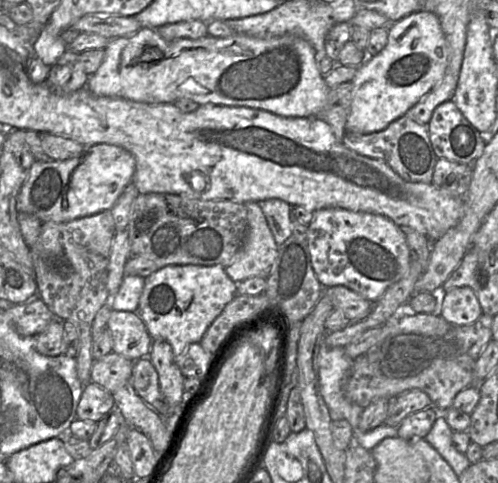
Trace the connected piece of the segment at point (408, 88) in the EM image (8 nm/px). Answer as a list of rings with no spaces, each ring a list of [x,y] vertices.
[[[426,10],[414,12],[388,27],[388,42],[377,55],[367,57],[352,79],[353,95],[345,133],[369,134],[385,129],[425,97],[443,78],[448,64],[448,44],[437,15]]]

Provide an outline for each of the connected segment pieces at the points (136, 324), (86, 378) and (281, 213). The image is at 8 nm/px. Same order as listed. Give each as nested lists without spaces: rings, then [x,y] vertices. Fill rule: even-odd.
[[[111,310],[106,327],[112,337],[112,352],[132,361],[148,356],[153,339],[137,312]]]
[[[105,210],[64,223],[43,222],[39,238],[29,247],[38,297],[56,319],[71,322],[78,331],[76,370],[83,384],[91,382],[91,367],[94,362],[91,354],[92,323],[98,310],[109,304],[111,297],[106,282],[115,233],[111,211]]]
[[[279,199],[257,202],[267,220],[277,246],[283,244],[292,234],[292,206]]]

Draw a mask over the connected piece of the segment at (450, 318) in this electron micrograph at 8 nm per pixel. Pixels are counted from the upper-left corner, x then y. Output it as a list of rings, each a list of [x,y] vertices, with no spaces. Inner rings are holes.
[[[470,287],[453,288],[443,297],[440,315],[451,325],[469,325],[482,313],[479,299]]]

